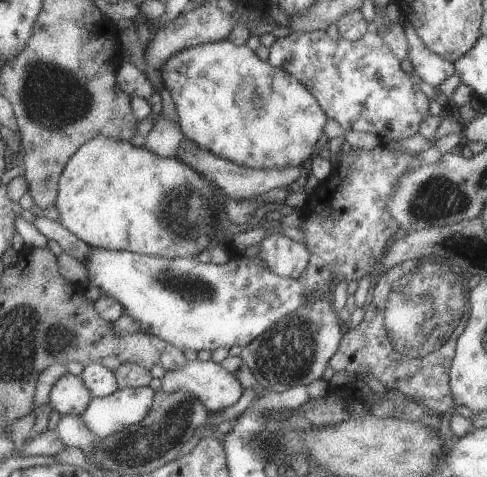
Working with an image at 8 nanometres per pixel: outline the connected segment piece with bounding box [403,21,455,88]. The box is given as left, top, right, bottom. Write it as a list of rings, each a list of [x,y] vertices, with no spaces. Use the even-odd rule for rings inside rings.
[[[406,21],[404,24],[403,30],[410,46],[407,59],[410,60],[414,72],[419,74],[422,81],[438,88],[455,73],[455,64],[434,54],[420,39],[416,30]]]

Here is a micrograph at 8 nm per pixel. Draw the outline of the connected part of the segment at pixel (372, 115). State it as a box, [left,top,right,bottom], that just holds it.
[269,30,432,140]

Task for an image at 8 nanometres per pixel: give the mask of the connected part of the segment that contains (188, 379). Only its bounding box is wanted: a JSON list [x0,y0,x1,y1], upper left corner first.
[161,360,244,412]

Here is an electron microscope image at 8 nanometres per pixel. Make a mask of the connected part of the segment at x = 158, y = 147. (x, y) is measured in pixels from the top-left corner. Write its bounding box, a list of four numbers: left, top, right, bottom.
[144,116,184,158]

